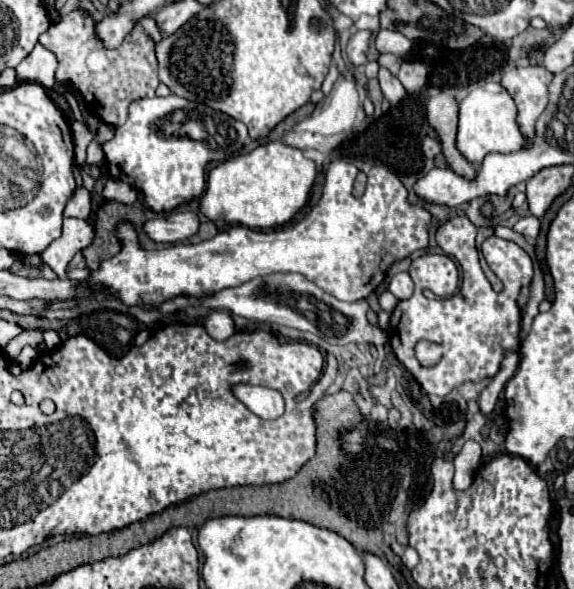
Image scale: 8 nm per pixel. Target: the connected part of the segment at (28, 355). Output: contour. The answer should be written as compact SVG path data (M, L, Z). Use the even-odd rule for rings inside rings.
M27 345L27 347L19 353L19 357L17 357L17 367L29 367L29 363L33 363L33 359L35 359L35 357L37 357L35 347Z

